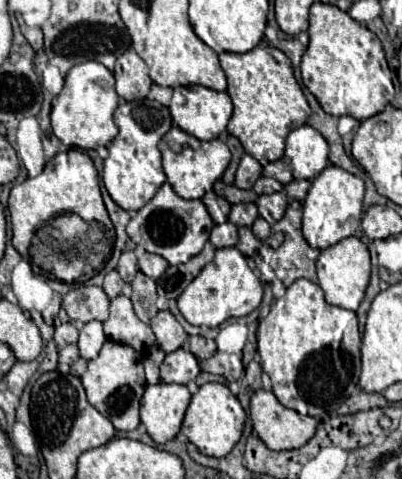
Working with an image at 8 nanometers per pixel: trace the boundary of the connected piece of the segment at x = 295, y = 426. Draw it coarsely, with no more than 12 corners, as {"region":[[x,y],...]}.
{"region":[[273,392],[251,396],[251,422],[271,450],[307,444],[317,420]]}

